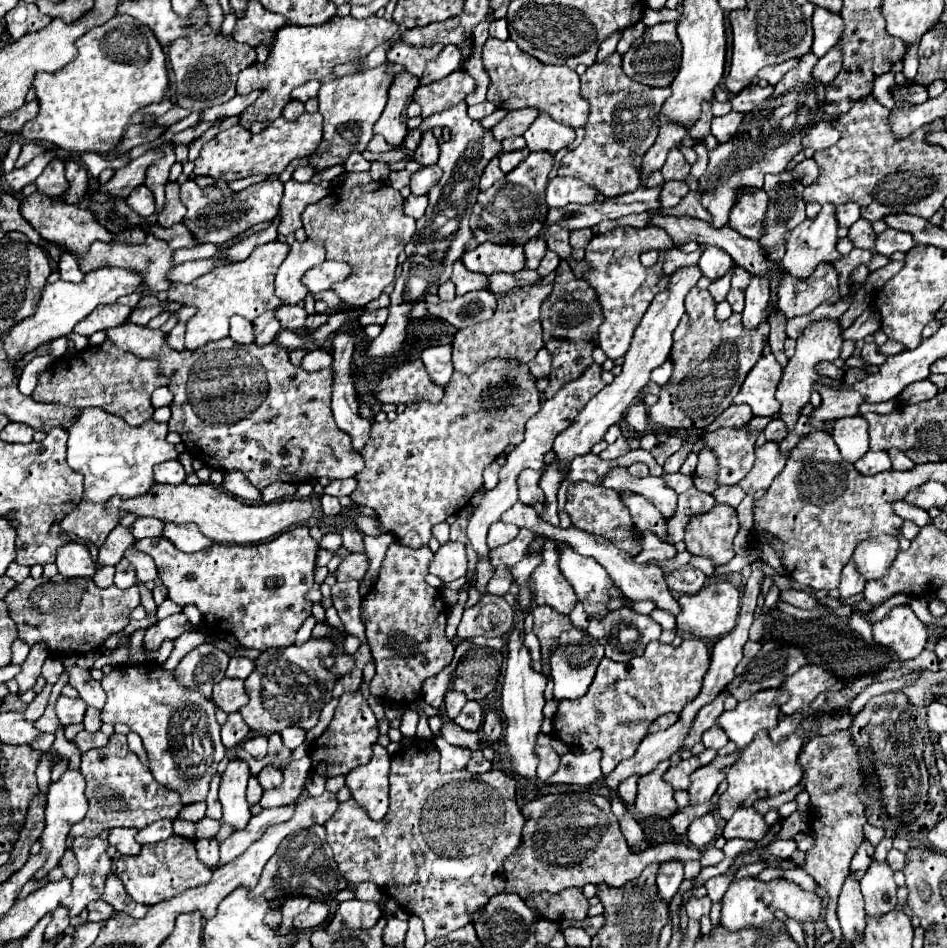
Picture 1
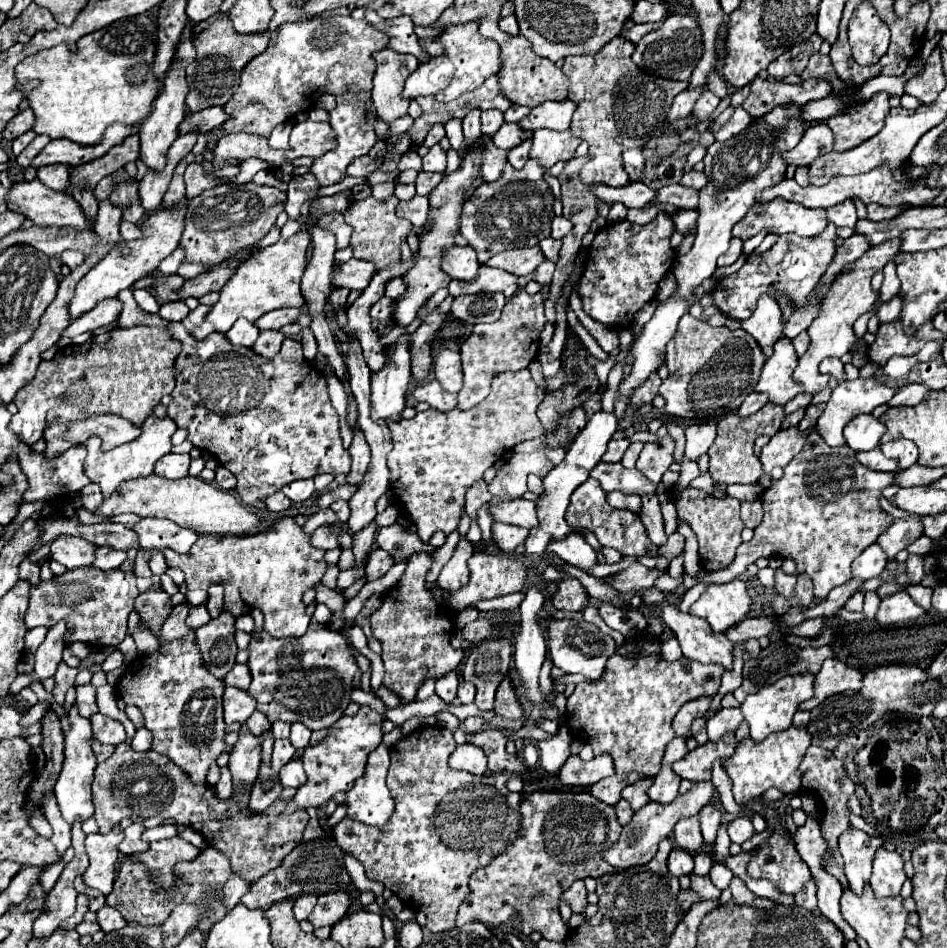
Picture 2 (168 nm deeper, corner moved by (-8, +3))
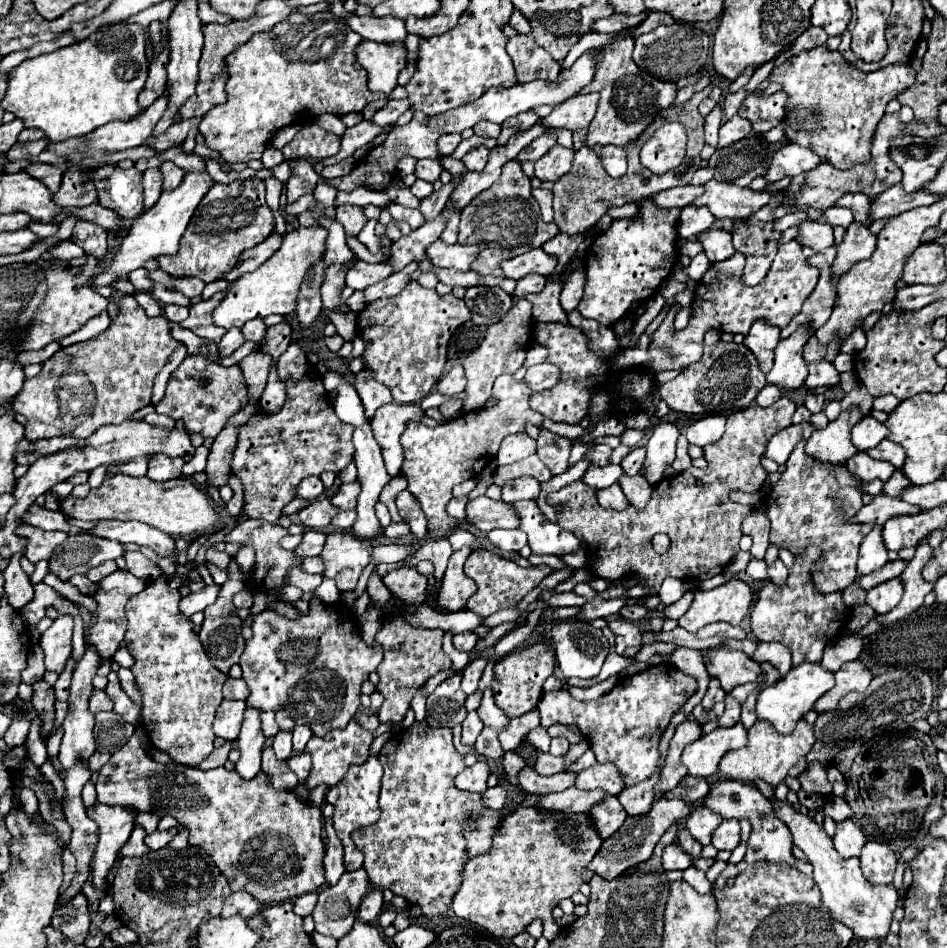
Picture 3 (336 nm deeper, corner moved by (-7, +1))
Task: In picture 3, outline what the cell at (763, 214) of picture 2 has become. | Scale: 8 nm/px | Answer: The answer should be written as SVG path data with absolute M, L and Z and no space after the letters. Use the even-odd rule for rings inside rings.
M801 221L797 225L797 241L801 245L807 245L815 251L823 251L825 247L833 245L833 227L829 223L819 221Z

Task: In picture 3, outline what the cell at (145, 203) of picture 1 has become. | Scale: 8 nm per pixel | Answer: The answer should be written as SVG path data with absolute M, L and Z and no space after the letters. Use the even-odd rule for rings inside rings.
M147 169L143 173L143 187L145 187L145 191L143 191L145 209L151 209L157 203L161 191L163 191L163 175L161 175L161 169L155 169L155 171L153 169Z

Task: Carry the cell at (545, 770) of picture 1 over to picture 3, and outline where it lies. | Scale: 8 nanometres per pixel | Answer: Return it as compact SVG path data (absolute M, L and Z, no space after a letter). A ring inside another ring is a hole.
M555 737L555 739L551 739L551 749L549 749L551 755L563 757L563 755L567 753L567 749L569 749L569 741L567 741L565 737Z

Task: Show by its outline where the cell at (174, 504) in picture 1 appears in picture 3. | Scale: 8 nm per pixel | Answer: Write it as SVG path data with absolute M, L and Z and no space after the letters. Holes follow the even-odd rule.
M115 475L105 479L99 489L91 491L85 499L67 497L59 501L59 507L65 515L81 521L95 521L95 519L137 519L149 523L151 527L159 527L169 535L185 535L185 533L205 533L217 531L221 527L223 515L211 505L211 499L199 489L189 477L179 477L171 481L151 481L147 477L127 477ZM107 515L143 515L143 517L107 517ZM153 515L153 517L149 517Z

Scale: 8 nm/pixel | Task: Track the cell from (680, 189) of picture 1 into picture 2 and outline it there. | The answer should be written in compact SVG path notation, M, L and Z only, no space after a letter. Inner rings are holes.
M688 171L688 173L684 173L680 185L694 187L694 189L702 189L706 185L706 175L700 173L700 171Z

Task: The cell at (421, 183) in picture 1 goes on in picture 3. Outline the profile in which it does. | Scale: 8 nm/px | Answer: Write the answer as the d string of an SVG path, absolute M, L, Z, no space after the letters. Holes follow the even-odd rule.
M417 179L413 185L411 185L411 193L417 197L417 199L423 199L427 195L433 193L433 183L427 183L423 179Z

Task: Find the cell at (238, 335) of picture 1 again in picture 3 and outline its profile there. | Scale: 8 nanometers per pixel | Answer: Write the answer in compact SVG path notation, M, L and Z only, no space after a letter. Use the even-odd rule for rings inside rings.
M231 327L231 329L223 335L223 339L219 341L219 355L221 355L221 357L231 355L231 353L233 353L237 347L241 347L243 343L245 343L245 337L243 337L241 329Z

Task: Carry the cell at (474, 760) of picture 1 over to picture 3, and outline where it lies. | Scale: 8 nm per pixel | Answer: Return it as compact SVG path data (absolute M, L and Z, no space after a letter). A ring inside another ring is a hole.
M538 726L535 729L531 730L527 734L526 739L537 750L548 752L551 738L544 727Z

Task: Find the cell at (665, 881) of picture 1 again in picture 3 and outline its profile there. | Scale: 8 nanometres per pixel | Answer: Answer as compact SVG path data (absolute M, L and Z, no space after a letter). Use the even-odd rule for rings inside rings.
M669 845L665 851L663 851L663 869L667 869L667 871L671 871L671 869L687 869L687 867L691 867L693 865L693 861L691 861L691 857L679 847L679 845Z

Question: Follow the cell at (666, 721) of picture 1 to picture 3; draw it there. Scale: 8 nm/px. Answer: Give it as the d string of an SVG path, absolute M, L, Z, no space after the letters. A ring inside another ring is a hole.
M711 679L711 687L707 689L707 693L705 693L705 697L703 697L701 705L709 711L717 701L723 701L723 699L725 699L725 695L727 695L727 693L721 689L719 681L717 681L717 679Z

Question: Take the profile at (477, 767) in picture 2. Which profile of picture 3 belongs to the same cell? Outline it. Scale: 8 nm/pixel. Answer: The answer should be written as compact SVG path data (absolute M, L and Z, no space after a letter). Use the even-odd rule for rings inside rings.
M479 759L475 765L465 767L457 777L455 785L463 791L471 793L483 793L487 789L487 777L489 777L489 765L485 759Z

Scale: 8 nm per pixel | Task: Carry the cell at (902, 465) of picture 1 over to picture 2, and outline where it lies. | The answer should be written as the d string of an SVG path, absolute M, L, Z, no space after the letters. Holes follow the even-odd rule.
M896 439L896 441L890 441L890 443L882 443L880 451L886 457L896 459L900 469L908 469L908 465L914 465L918 461L918 449L908 439Z

